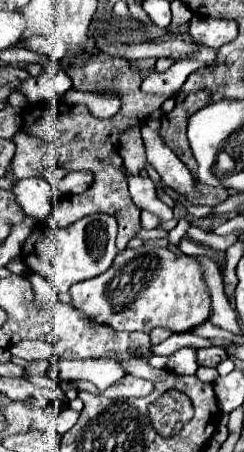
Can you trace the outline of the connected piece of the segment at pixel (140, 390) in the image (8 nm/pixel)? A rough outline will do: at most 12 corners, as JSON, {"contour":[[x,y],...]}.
{"contour":[[124,375],[108,397],[144,397],[152,383]]}

